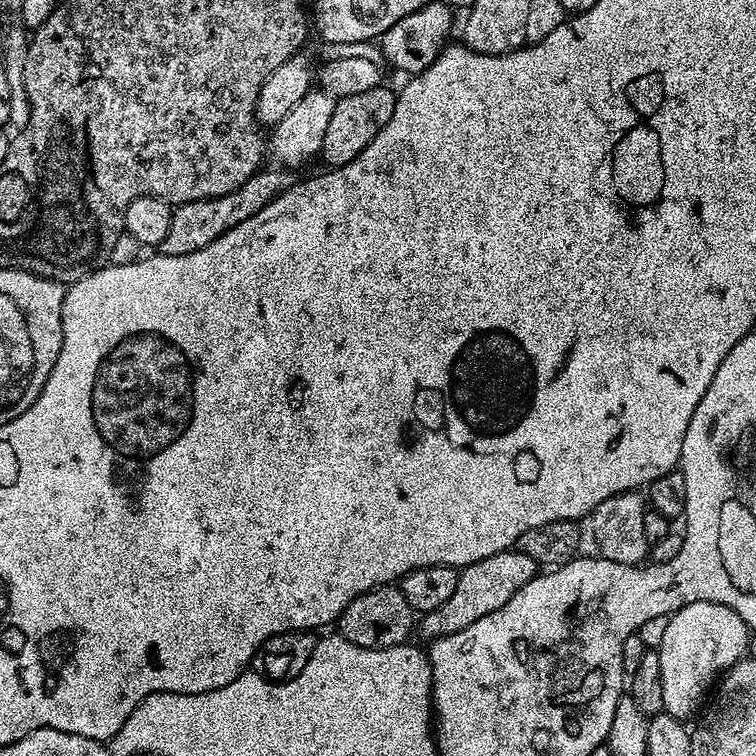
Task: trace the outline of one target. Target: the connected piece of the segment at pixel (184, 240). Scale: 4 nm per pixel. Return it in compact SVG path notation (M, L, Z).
M261 170L254 173L246 183L238 186L238 190L230 190L230 194L222 194L218 198L209 200L195 200L175 205L172 209L172 216L173 218L184 218L184 228L182 228L180 236L176 236L176 230L180 226L170 224L166 238L168 244L176 244L176 256L194 254L194 250L202 250L202 246L210 246L210 242L214 242L214 238L226 234L226 230L234 230L234 226L238 226L238 222L246 222L246 218L258 214L258 210L262 210L262 206L266 206L278 194L282 194L287 188L292 187L293 173L288 170L276 171L280 172Z

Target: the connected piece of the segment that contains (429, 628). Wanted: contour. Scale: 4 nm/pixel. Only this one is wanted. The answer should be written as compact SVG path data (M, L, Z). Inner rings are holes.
M514 548L468 564L459 571L454 593L447 602L438 610L427 612L419 619L418 634L420 632L425 640L433 640L466 629L478 618L484 618L494 610L501 609L539 570L540 566L532 558Z

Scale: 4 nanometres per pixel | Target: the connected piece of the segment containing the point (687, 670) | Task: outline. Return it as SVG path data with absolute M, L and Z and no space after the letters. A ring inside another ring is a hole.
M705 600L683 604L667 617L667 621L666 634L662 634L658 649L662 662L662 702L664 711L674 718L687 721L688 716L695 717L701 711L718 677L739 660L745 659L750 630L740 615L730 610L730 606Z

